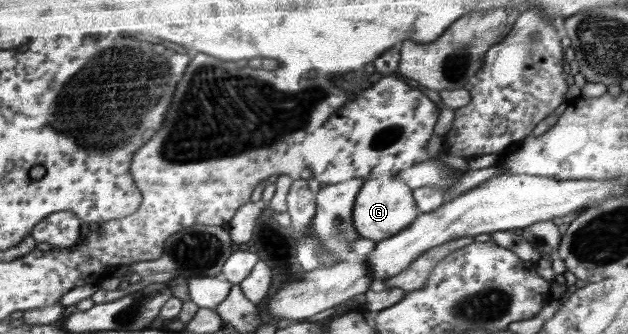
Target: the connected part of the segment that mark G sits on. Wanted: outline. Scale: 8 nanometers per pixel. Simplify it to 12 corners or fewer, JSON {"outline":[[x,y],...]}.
{"outline":[[398,174],[368,178],[353,207],[359,238],[380,242],[419,214]]}

